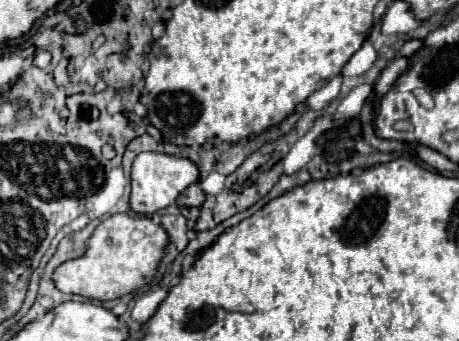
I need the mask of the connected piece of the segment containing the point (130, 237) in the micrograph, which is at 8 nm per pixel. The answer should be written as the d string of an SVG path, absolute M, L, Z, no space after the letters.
M124 213L104 219L88 239L86 255L62 263L54 271L54 283L62 293L82 295L94 301L118 299L142 289L156 277L160 261L168 251L168 233L150 217L130 217Z

